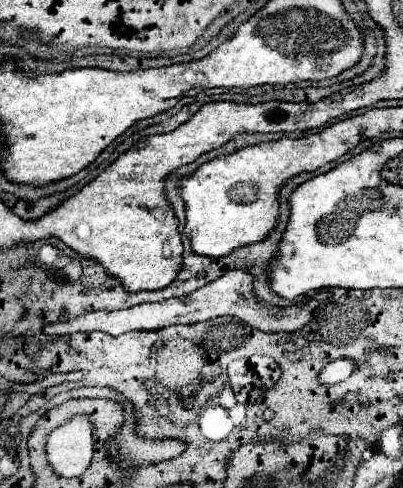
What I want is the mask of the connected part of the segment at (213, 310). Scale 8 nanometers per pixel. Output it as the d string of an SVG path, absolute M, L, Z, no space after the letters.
M227 271L223 277L219 277L217 281L197 289L195 293L187 295L187 297L177 297L177 299L167 299L161 303L141 303L129 309L121 309L121 311L93 311L87 313L83 317L77 319L69 319L69 321L59 321L53 325L45 325L45 333L47 335L67 335L67 333L91 333L91 331L103 331L107 335L121 335L127 331L155 331L155 329L163 329L167 325L187 325L187 323L199 323L199 321L207 321L207 319L215 319L221 315L233 315L239 317L241 321L249 323L255 329L261 331L297 331L303 329L311 319L313 319L313 311L319 305L319 301L307 299L305 303L295 303L289 307L275 307L267 301L259 301L253 293L253 275L249 275L247 271Z

